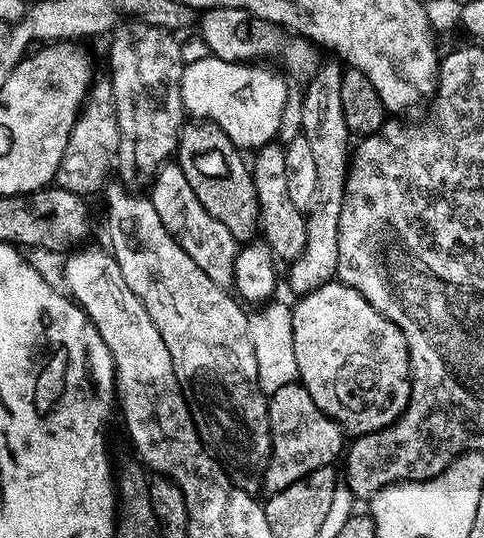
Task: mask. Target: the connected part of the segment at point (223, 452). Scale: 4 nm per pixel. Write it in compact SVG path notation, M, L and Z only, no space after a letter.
M119 182L108 183L106 192L107 236L111 239L109 251L121 266L121 274L125 274L129 290L141 298L145 310L149 310L149 318L153 318L153 326L157 326L161 338L165 338L165 350L169 350L175 377L187 400L200 440L207 451L227 469L227 475L235 487L252 494L258 493L271 460L271 423L267 413L269 400L259 385L257 355L254 354L250 337L248 310L242 308L244 305L228 289L217 286L185 254L185 250L161 222L150 198L138 196L138 191Z

